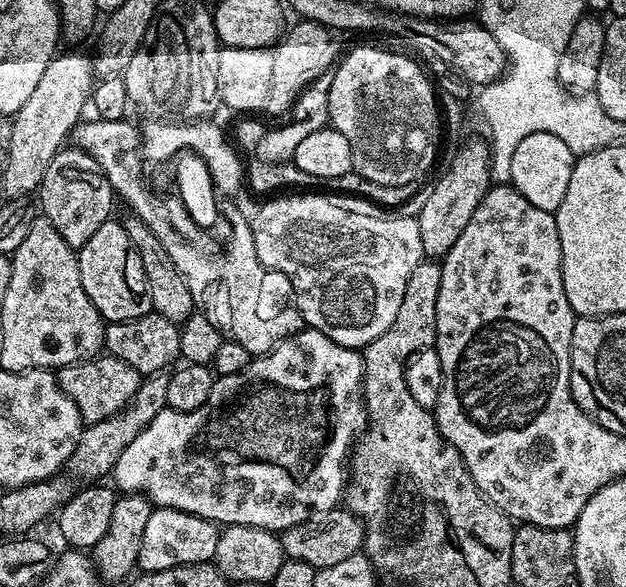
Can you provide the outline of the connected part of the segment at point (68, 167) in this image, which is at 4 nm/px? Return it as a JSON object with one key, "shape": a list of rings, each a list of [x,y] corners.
{"shape":[[[75,146],[61,149],[50,162],[38,189],[39,196],[45,219],[49,220],[73,250],[84,246],[98,227],[111,219],[112,206],[116,203],[115,192],[98,162],[88,152]]]}

